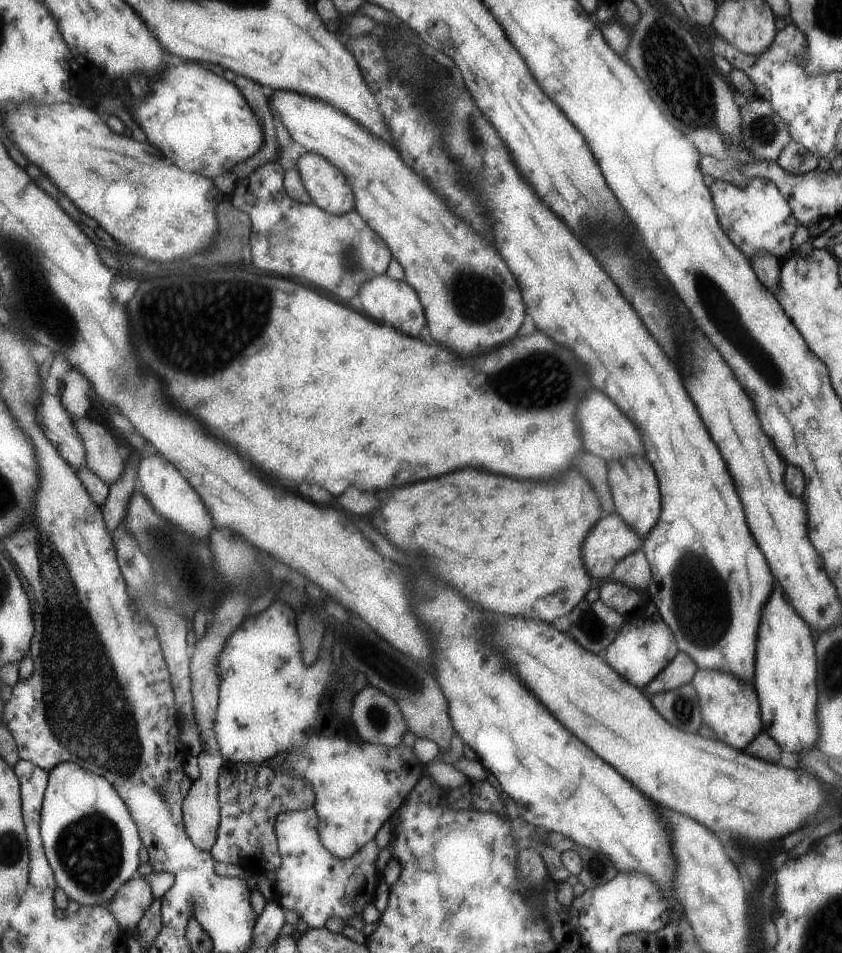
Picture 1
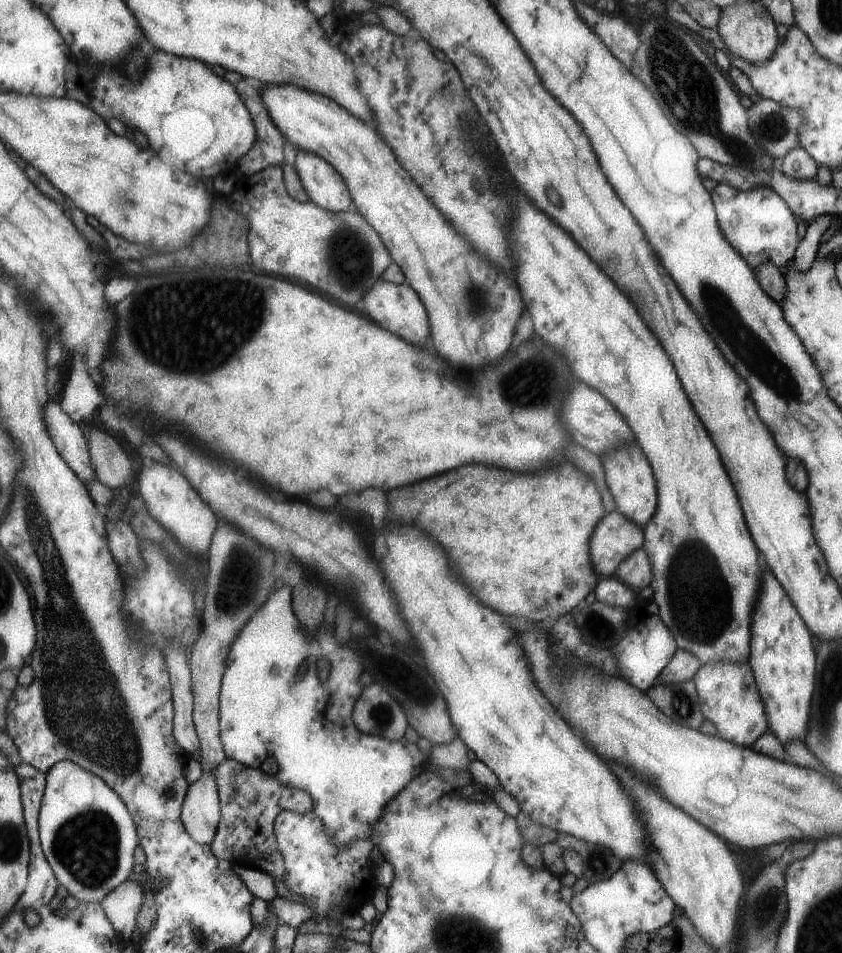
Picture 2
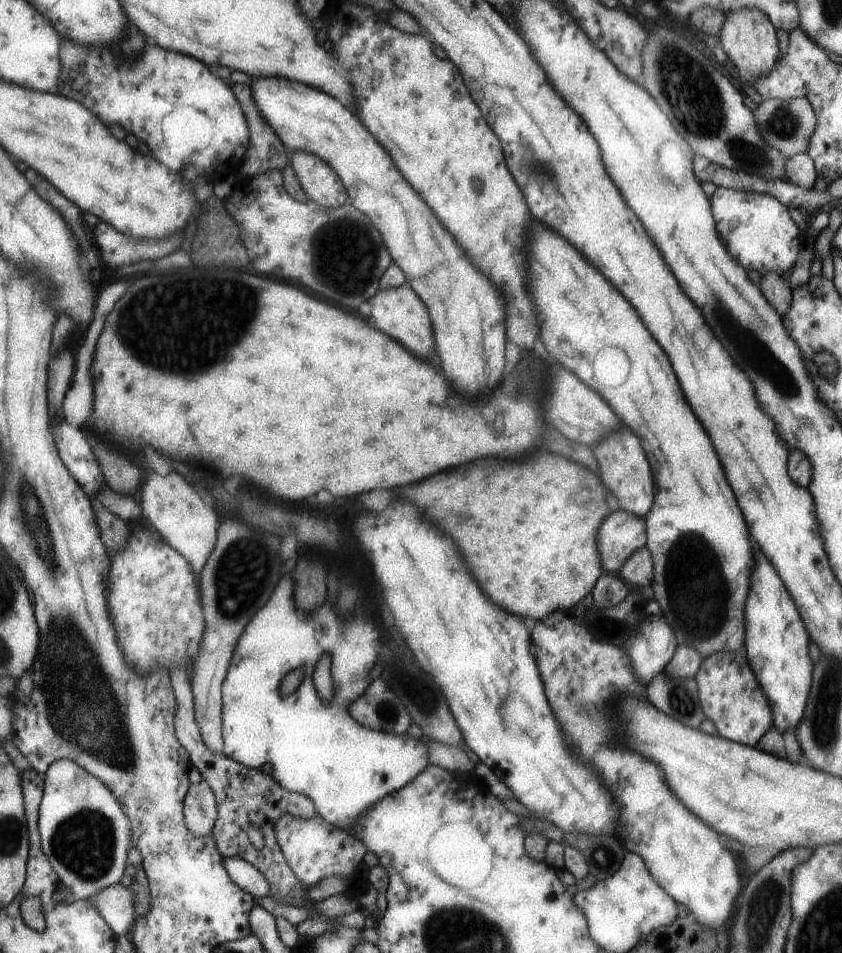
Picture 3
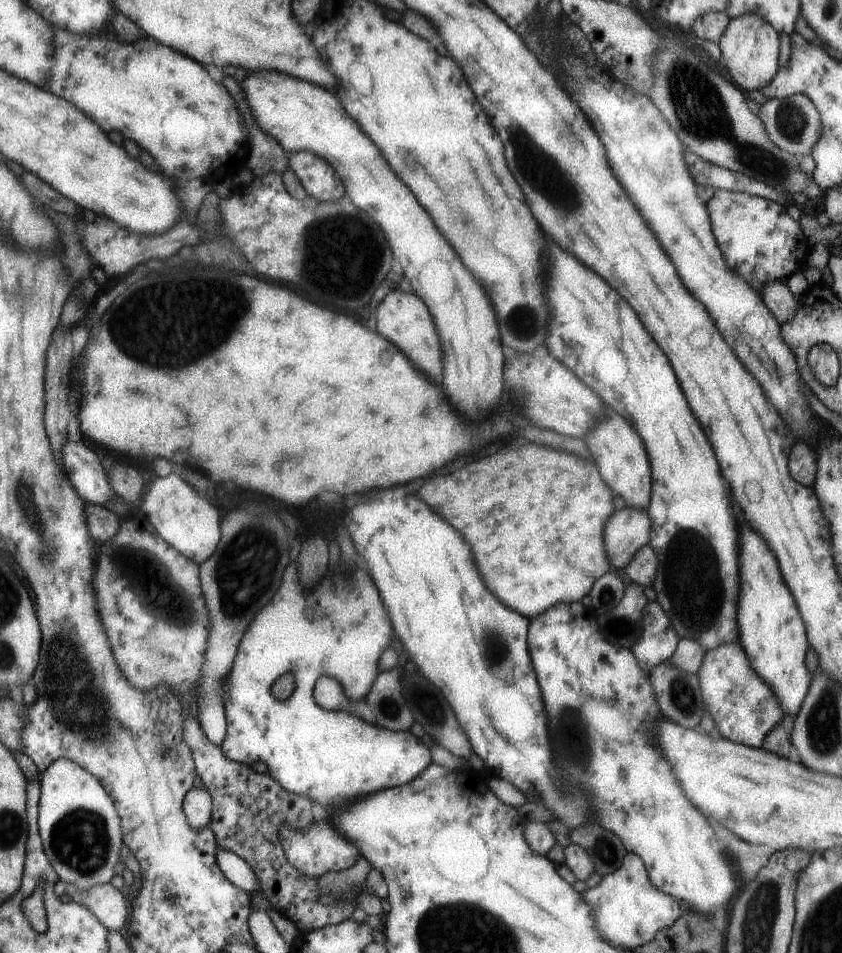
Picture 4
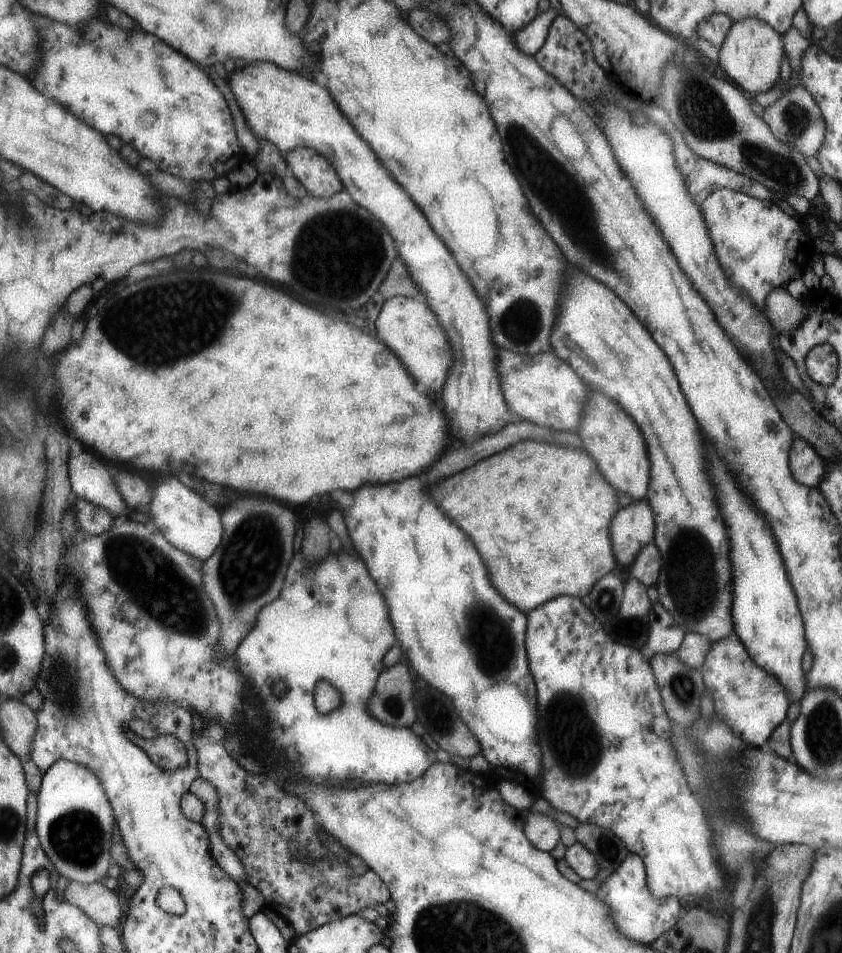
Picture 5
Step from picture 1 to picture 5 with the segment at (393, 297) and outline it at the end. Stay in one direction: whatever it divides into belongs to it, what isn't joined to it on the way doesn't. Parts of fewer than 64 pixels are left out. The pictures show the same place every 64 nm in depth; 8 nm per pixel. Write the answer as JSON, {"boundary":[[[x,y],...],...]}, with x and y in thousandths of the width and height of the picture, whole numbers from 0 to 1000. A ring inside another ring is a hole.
{"boundary":[[[469,311],[456,316],[445,342],[449,355],[466,363],[466,367],[470,367],[475,376],[480,376],[480,382],[485,384],[485,388],[489,388],[489,395],[499,399],[499,407],[508,409],[513,416],[520,416],[525,411],[525,403],[530,399],[537,374],[530,359],[531,347],[512,322],[490,313]]]}

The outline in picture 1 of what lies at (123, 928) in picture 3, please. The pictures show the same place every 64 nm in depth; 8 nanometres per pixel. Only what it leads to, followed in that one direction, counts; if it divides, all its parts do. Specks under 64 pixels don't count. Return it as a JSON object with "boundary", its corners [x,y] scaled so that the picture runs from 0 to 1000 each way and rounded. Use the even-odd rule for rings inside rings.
{"boundary":[[[156,921],[138,939],[138,942],[127,950],[138,959],[143,970],[153,981],[159,981],[159,976],[171,961],[171,957],[178,953],[183,944],[181,932],[171,921]]]}

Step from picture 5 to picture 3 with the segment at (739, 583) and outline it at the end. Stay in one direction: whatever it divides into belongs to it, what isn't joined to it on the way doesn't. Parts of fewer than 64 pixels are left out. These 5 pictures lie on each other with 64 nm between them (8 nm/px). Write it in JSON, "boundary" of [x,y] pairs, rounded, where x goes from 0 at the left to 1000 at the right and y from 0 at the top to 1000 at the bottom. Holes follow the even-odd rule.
{"boundary":[[[903,583],[893,602],[893,627],[888,627],[888,674],[884,676],[882,685],[891,693],[892,701],[916,737],[919,762],[929,769],[948,764],[958,743],[966,712],[967,695],[960,682],[962,667],[922,598]]]}

